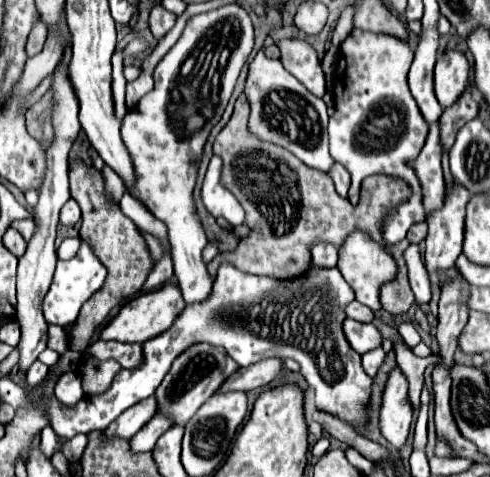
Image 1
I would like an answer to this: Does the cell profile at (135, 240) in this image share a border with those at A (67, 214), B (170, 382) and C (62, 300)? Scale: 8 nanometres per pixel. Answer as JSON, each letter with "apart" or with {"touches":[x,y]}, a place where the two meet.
{"A":{"touches":[79,206]},"B":"apart","C":{"touches":[103,264]}}

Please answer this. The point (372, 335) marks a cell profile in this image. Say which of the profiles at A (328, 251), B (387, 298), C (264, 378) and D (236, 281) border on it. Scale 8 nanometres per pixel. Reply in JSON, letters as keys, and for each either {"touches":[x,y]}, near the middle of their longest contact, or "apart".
{"A":"apart","B":"apart","C":"apart","D":{"touches":[348,340]}}

